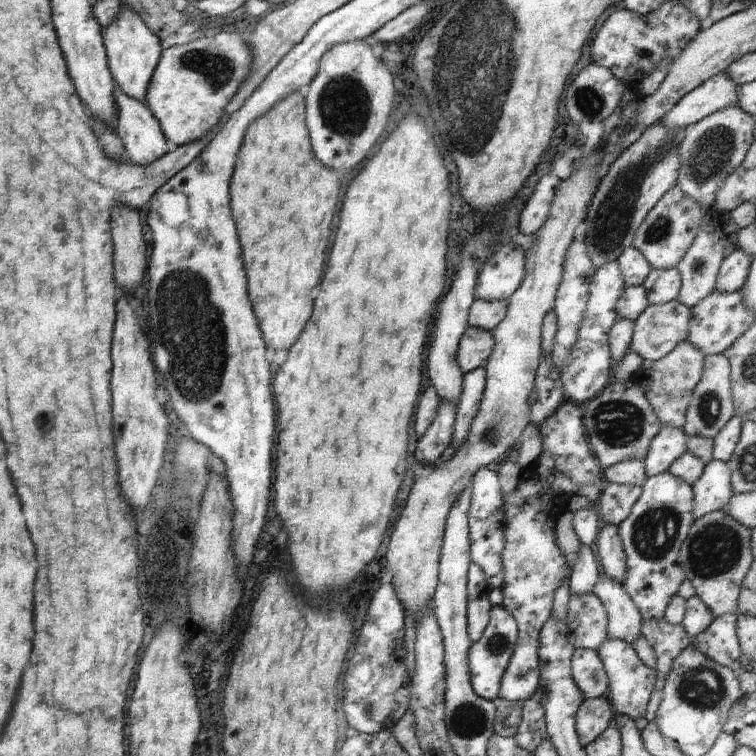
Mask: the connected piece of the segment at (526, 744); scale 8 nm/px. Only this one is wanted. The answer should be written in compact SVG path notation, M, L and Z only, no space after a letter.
M535 692L524 703L522 721L520 726L518 726L518 732L513 736L513 740L519 748L532 753L534 748L542 743L543 739L548 738L544 716L544 710L539 704L539 694Z

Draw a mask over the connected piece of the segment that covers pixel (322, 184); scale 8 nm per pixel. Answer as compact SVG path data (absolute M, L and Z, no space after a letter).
M304 93L289 95L274 104L264 116L258 116L246 128L242 146L238 148L236 168L232 176L232 214L244 254L244 272L248 276L248 296L258 318L262 338L272 350L288 350L302 334L312 316L312 288L318 286L326 262L326 246L332 234L332 222L338 206L338 178L324 168L312 154L305 119Z

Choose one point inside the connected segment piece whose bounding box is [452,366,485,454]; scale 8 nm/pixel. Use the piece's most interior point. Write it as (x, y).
(473, 385)

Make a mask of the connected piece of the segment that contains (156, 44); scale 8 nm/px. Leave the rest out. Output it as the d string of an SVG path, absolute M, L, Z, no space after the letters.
M121 1L120 4L118 17L101 32L109 72L122 92L133 97L139 104L146 105L147 89L162 55L161 41L150 32L136 13L130 11Z

